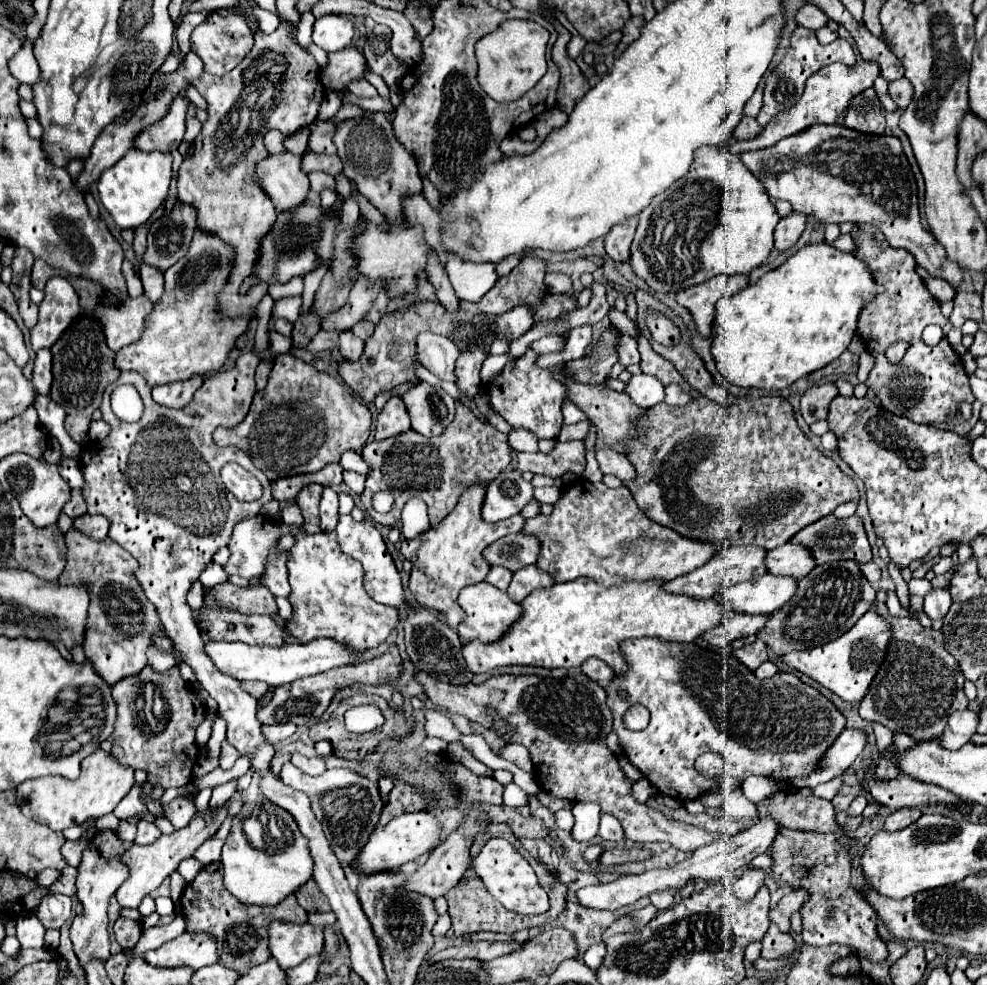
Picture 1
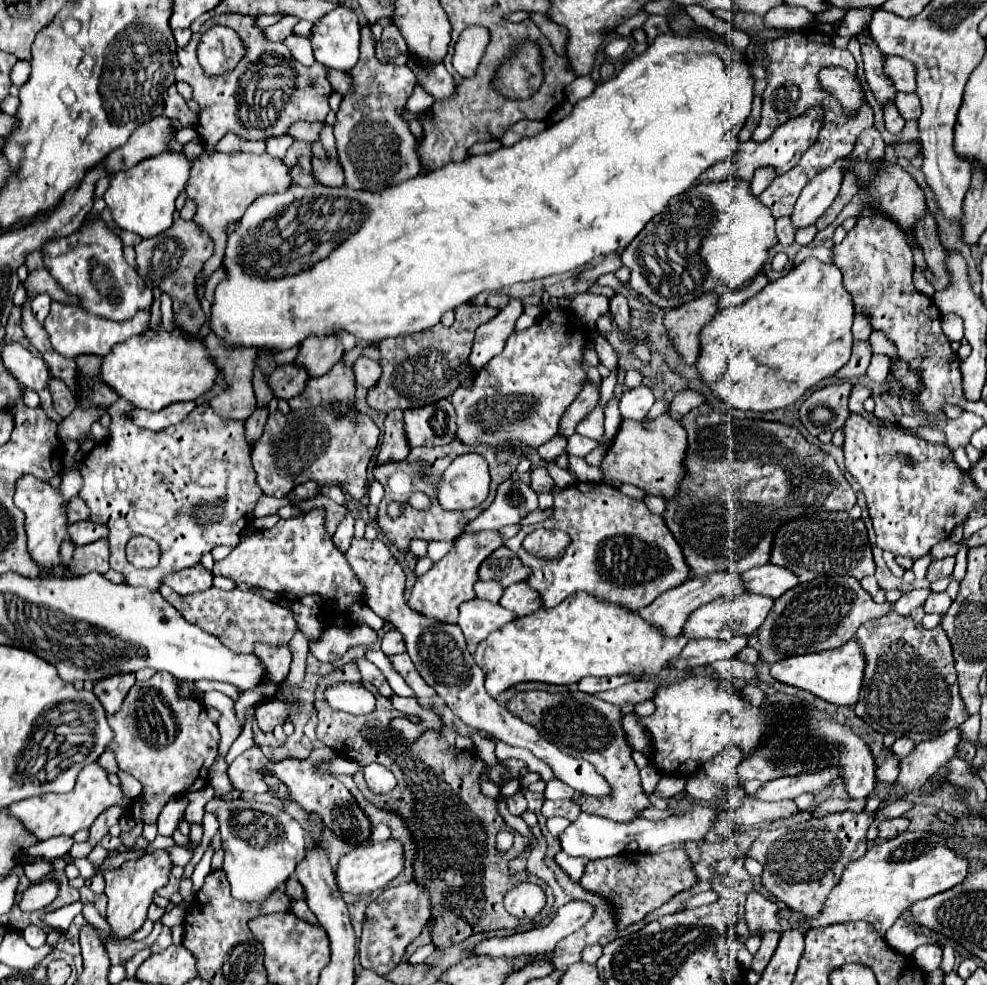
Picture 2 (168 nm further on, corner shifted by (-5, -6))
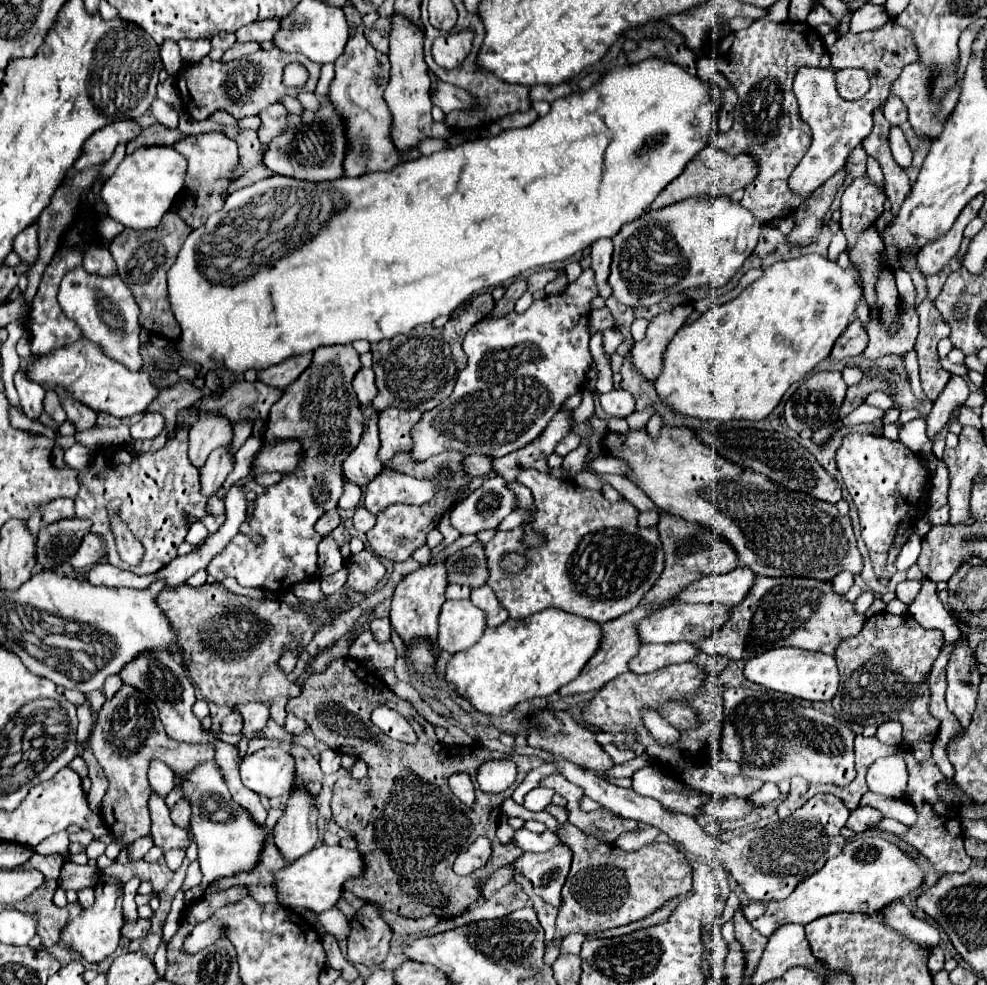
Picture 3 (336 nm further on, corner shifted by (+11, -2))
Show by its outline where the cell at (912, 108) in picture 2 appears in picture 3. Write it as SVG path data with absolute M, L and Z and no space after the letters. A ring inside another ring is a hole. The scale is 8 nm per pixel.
M890 95L884 103L884 117L890 121L890 125L902 125L908 119L908 111L904 109L904 103L900 97Z

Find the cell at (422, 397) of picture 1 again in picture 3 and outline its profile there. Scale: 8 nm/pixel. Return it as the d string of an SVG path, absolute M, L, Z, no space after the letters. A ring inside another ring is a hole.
M386 409L380 413L380 459L386 463L390 457L394 457L400 451L410 451L412 441L412 429L422 419L422 413L418 409Z

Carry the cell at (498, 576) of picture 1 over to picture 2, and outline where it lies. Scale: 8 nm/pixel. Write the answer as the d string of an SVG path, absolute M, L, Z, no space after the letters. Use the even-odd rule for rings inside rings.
M478 581L476 583L476 597L478 599L486 599L492 603L498 603L502 597L502 585L496 581Z

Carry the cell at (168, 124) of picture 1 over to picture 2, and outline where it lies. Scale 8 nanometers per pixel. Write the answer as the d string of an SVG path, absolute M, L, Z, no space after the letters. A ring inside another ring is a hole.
M156 117L144 125L140 125L128 139L126 145L114 149L104 161L104 169L108 173L118 173L130 169L146 157L168 151L168 139L174 135L168 117Z

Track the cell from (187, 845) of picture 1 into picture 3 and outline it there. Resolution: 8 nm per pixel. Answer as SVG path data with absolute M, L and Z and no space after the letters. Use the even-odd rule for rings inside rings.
M100 873L98 883L94 885L94 897L96 897L94 905L84 909L82 915L78 915L76 919L68 921L64 929L66 945L70 945L76 953L80 953L88 963L98 963L116 951L120 941L120 929L124 925L124 913L122 913L124 893L122 893L122 881L118 877Z

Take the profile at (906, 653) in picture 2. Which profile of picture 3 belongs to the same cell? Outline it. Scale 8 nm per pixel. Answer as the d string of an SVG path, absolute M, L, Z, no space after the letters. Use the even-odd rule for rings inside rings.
M880 613L866 619L862 631L854 637L846 637L836 649L836 663L840 669L840 687L836 697L832 699L832 707L842 721L858 723L858 725L882 725L886 721L898 721L904 727L904 739L908 743L914 741L932 741L940 729L940 721L928 713L930 703L930 669L934 659L940 653L944 635L940 629L924 629L914 621L912 615L890 615Z

